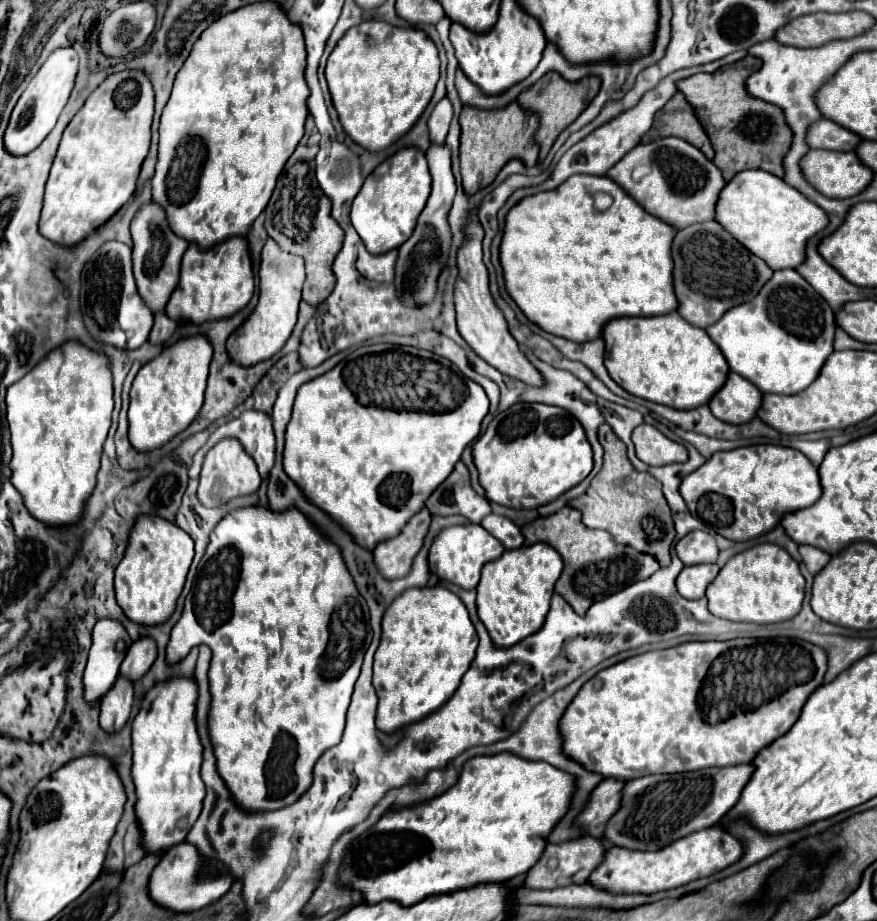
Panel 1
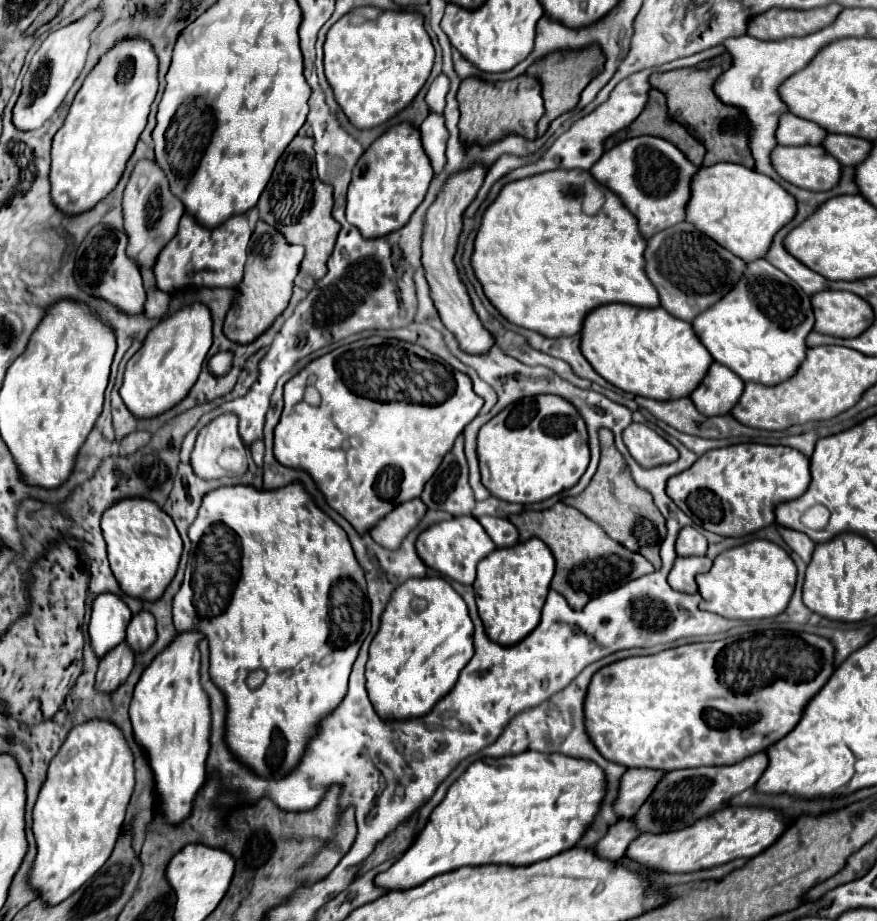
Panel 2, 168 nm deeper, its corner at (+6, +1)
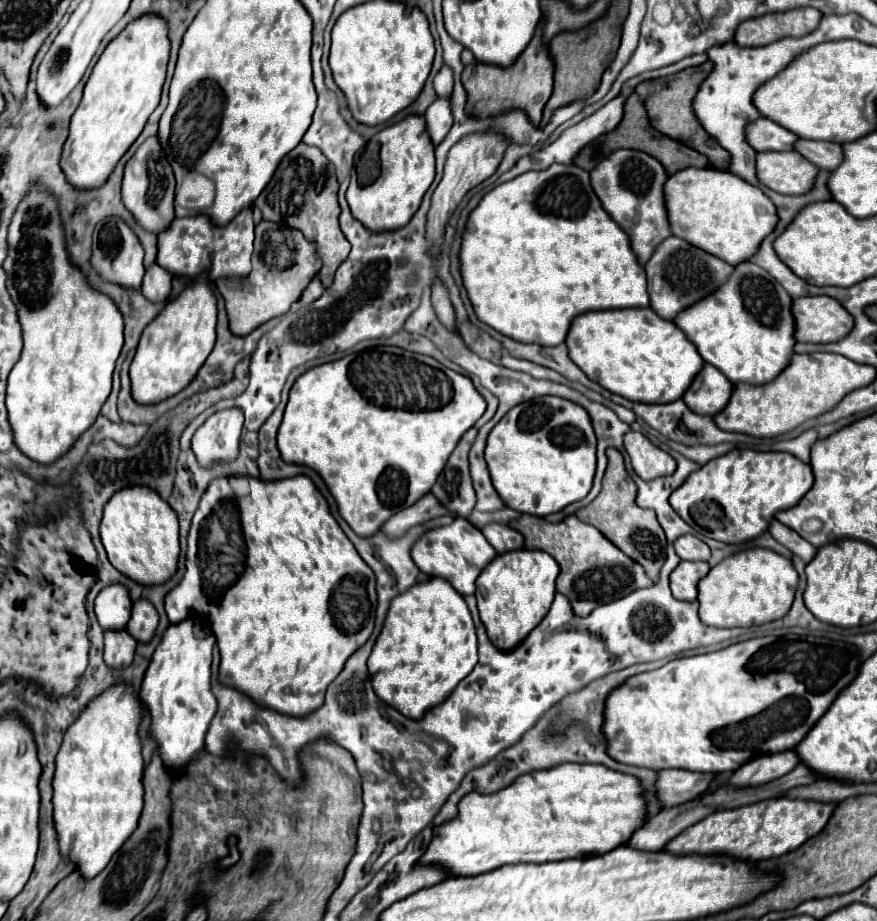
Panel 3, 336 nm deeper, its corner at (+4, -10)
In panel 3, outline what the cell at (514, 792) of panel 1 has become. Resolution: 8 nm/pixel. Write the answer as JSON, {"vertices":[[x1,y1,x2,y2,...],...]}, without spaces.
{"vertices":[[560,764,550,770,524,774,496,794,466,794,458,804,458,816,440,828,420,862,440,864,452,876,476,876,506,864,544,864,598,856,628,844,632,834,646,824,646,806,644,788,640,780,630,774,610,770,602,764]]}

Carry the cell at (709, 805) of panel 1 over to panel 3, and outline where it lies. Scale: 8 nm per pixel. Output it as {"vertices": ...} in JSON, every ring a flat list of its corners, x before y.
{"vertices":[[796,750,792,752,778,752,778,754,766,754,760,758,754,758,750,762,746,762,742,768,738,768,734,772,734,776,730,778,730,786,758,786,758,784,766,784,770,780,776,780,784,774,788,774,790,770,794,770,794,766,800,762]]}

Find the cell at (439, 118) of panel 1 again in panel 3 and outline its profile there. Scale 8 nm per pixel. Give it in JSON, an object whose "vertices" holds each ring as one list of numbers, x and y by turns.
{"vertices":[[444,64,440,72,434,76,434,88,438,96,450,96,452,94,452,84,454,84,454,72]]}

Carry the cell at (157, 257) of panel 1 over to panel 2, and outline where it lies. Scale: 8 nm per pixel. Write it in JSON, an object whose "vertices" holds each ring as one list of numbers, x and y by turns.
{"vertices":[[138,161,124,191,124,229,128,235,128,257,140,269,152,269,160,251,176,235,184,205,172,197,162,169,154,161]]}

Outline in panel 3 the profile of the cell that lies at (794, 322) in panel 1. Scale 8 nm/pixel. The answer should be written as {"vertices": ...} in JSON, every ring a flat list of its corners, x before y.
{"vertices":[[740,262,734,266,734,272,716,292,712,292,706,300,698,300,690,308,678,312,674,324,682,332,686,332,688,340,696,346,704,362,716,366,730,382,766,384,774,380,782,372,782,368,786,368,786,364,794,354,792,346,796,340,794,340,794,318,790,308,792,298,764,268,758,268,754,262]]}

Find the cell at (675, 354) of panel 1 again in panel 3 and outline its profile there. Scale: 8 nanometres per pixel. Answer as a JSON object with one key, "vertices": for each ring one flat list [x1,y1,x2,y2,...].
{"vertices":[[624,308,624,310,594,310,580,314,572,320,570,330,566,334,566,346,570,360,590,376,590,380,598,382,606,390,620,394,634,402,650,402,666,404,682,398,686,388,692,382,704,364,702,356,698,356,694,344,684,336,684,332,670,320,662,320,652,308]]}

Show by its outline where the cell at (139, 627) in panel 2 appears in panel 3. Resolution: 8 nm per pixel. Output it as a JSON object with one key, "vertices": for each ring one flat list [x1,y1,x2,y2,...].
{"vertices":[[140,598,134,602,132,606,132,616,130,616,130,622,126,626,126,630,140,642,148,642,154,634,158,626,158,612,154,610,154,606]]}

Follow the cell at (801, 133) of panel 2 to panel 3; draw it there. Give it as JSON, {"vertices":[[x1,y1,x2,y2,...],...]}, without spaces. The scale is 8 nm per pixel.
{"vertices":[[758,118,746,126,746,140,758,152,792,150,796,136,768,118]]}

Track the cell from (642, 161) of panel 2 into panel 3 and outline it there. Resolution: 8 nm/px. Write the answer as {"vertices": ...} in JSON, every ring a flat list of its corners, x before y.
{"vertices":[[616,150,608,158,604,158,590,172,590,176,592,176,592,188,602,202,602,208,628,234,632,252,636,254,640,266,644,266,650,260,654,248,672,234,662,198,662,188,668,178,664,166,646,152]]}

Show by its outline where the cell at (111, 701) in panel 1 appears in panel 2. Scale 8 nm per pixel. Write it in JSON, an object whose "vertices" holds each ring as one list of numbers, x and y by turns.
{"vertices":[[120,643,108,657,100,659,100,667,96,673,96,689,100,693,114,693,130,675,134,667,134,657,128,653,128,645]]}

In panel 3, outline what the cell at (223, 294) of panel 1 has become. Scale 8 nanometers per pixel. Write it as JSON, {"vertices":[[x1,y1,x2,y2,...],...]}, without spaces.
{"vertices":[[244,208,226,226,212,224,206,214,174,218,170,226,158,234,158,258,156,262,174,276,196,278,204,270,210,272,210,280,220,276,246,276,250,272,250,256,254,242,252,210]]}

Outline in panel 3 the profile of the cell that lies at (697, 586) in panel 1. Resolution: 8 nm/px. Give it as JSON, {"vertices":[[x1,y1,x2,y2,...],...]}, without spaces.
{"vertices":[[680,562,670,574,670,590,678,600,696,600,696,586,708,574,708,562]]}

